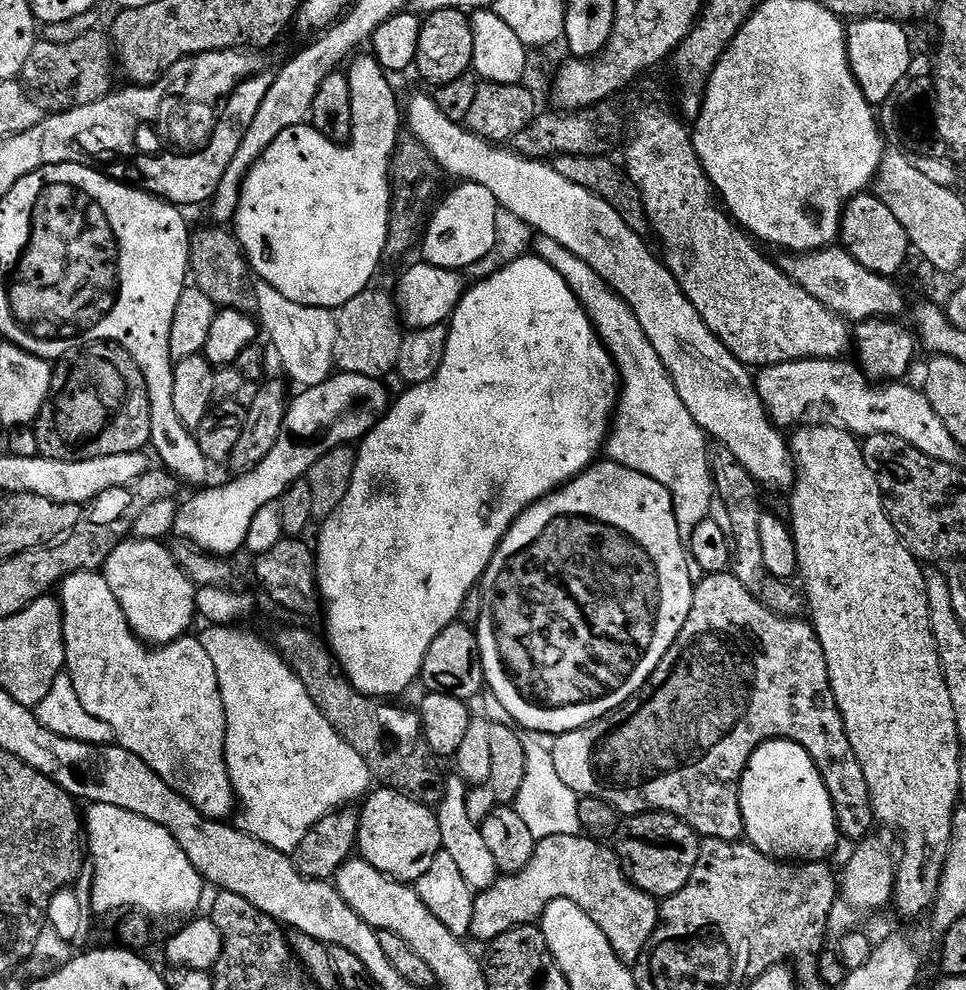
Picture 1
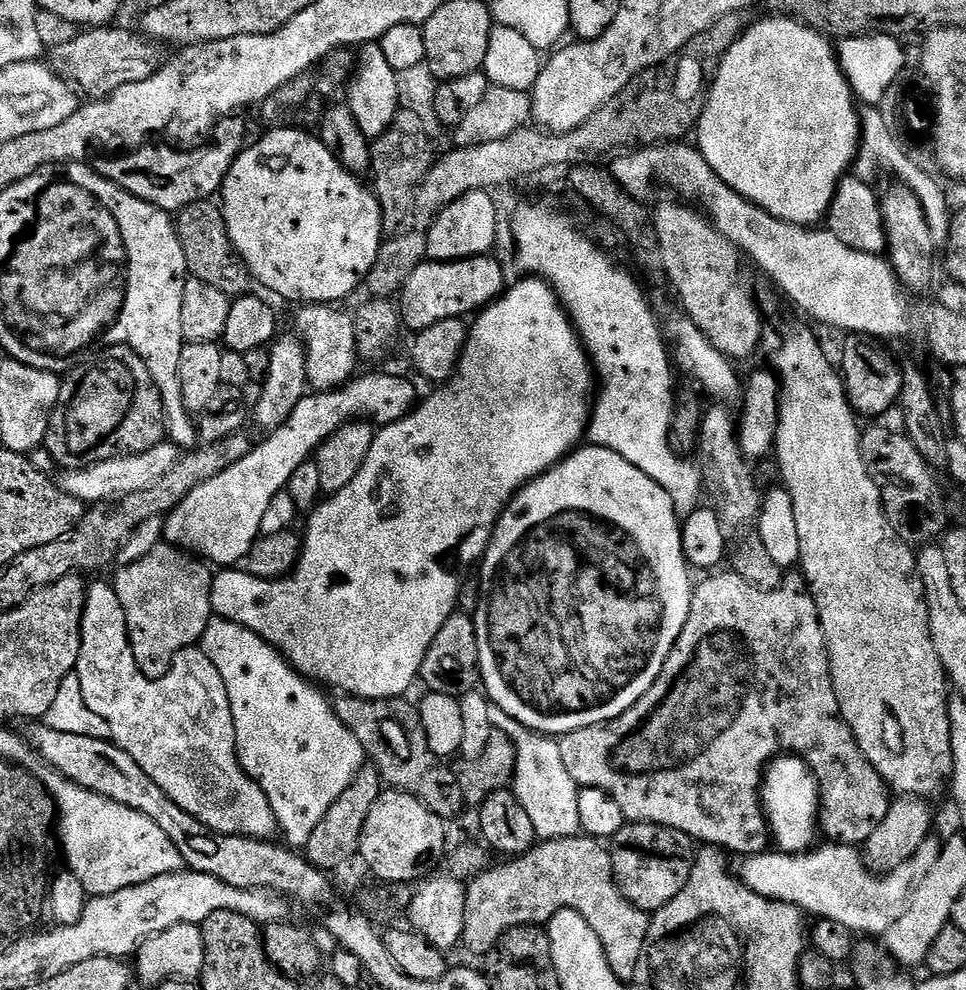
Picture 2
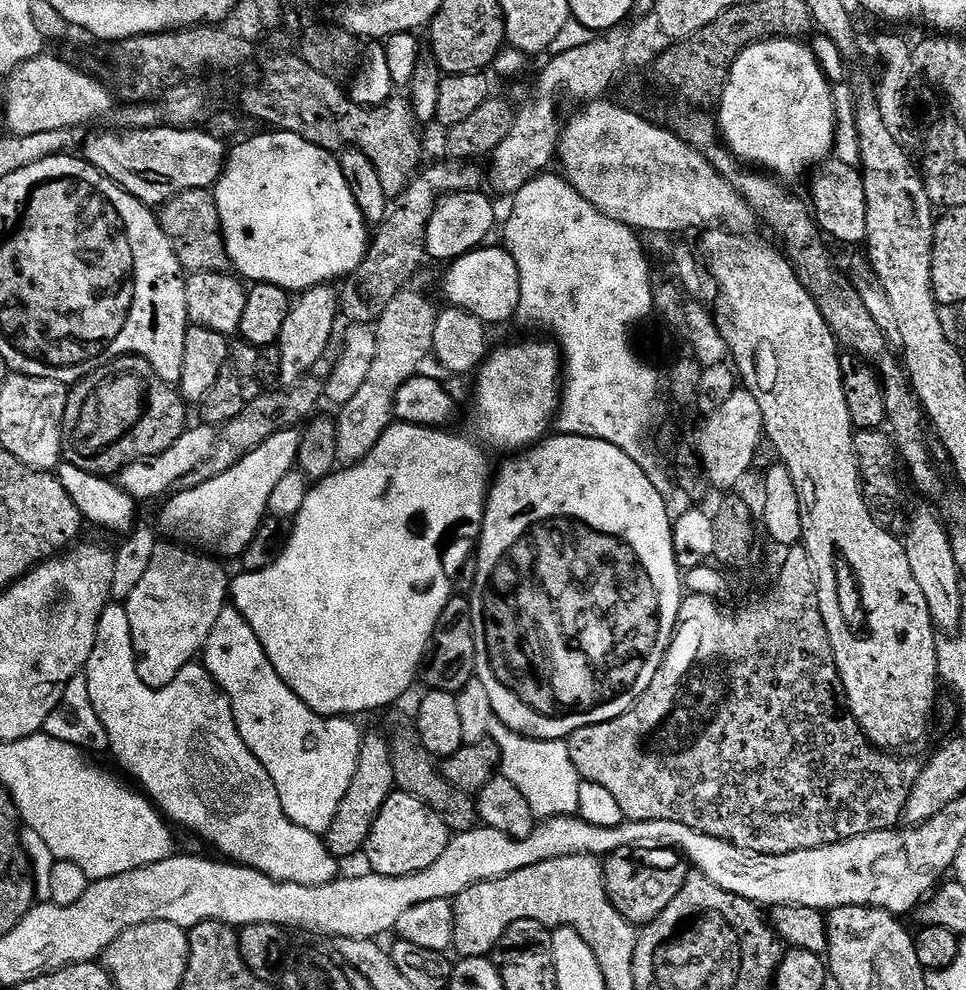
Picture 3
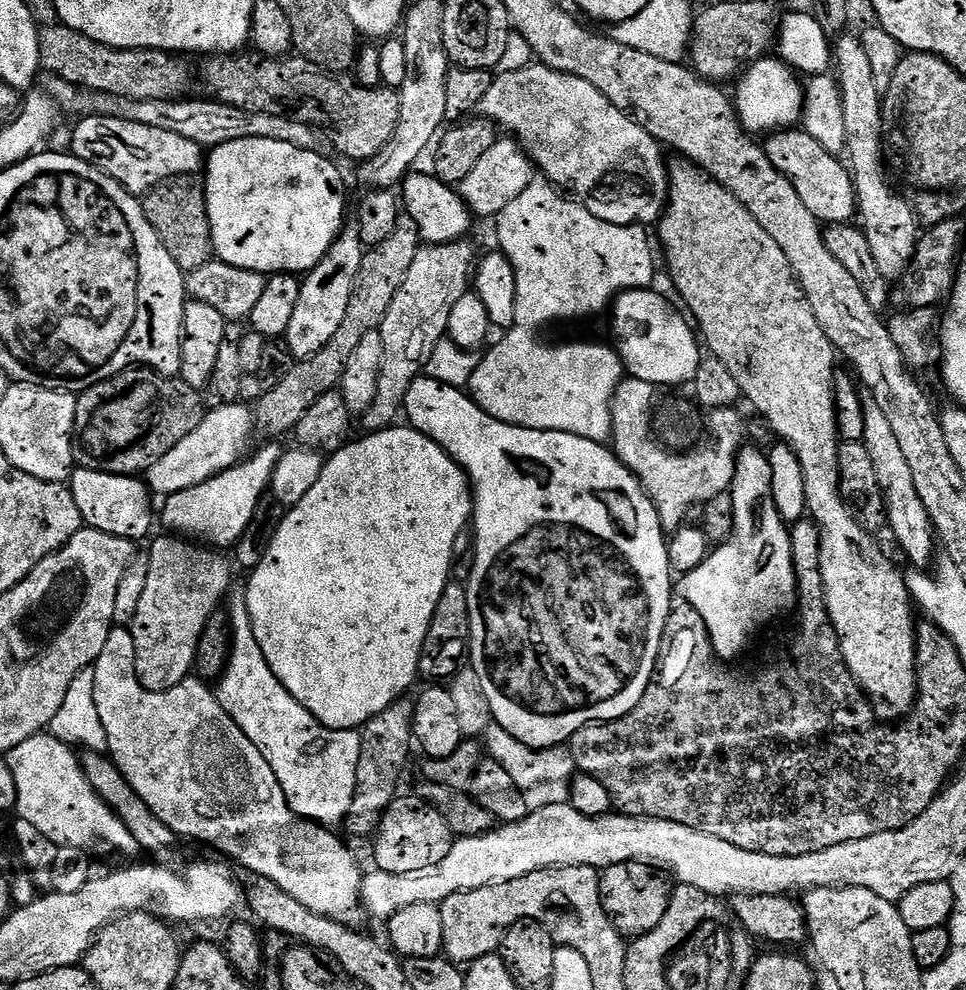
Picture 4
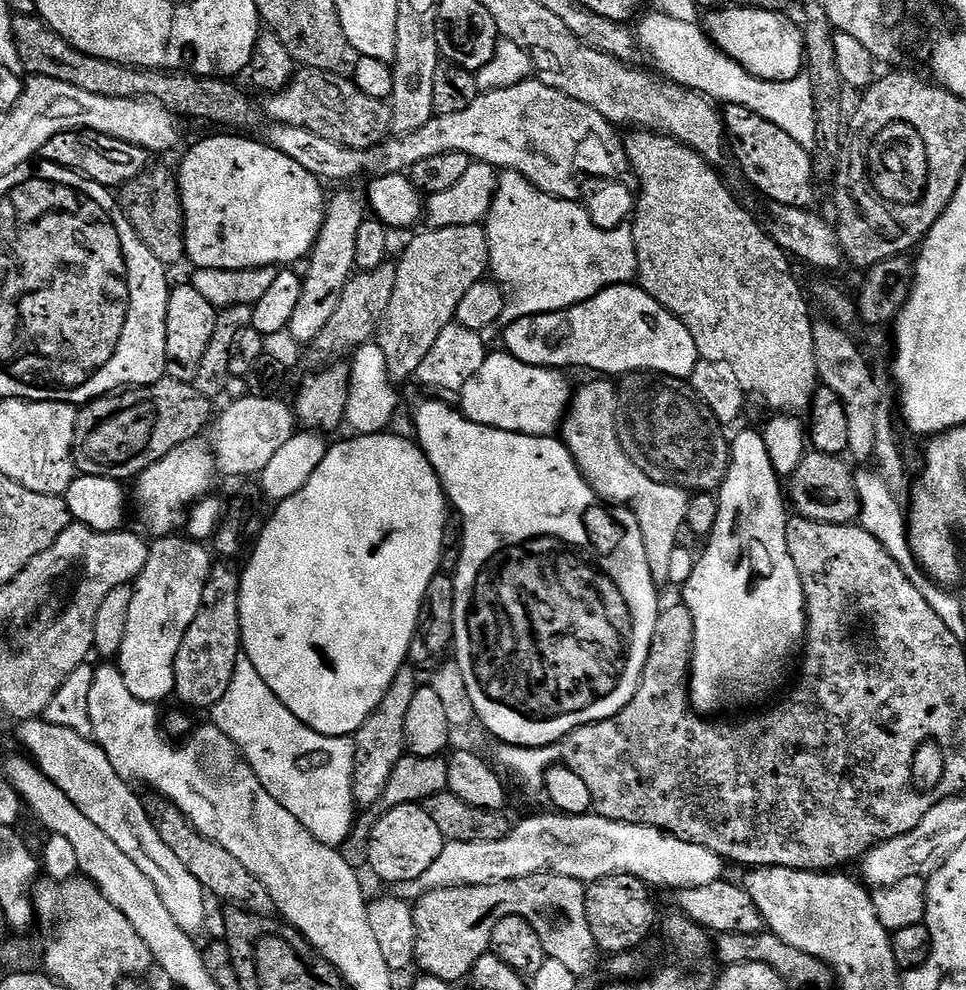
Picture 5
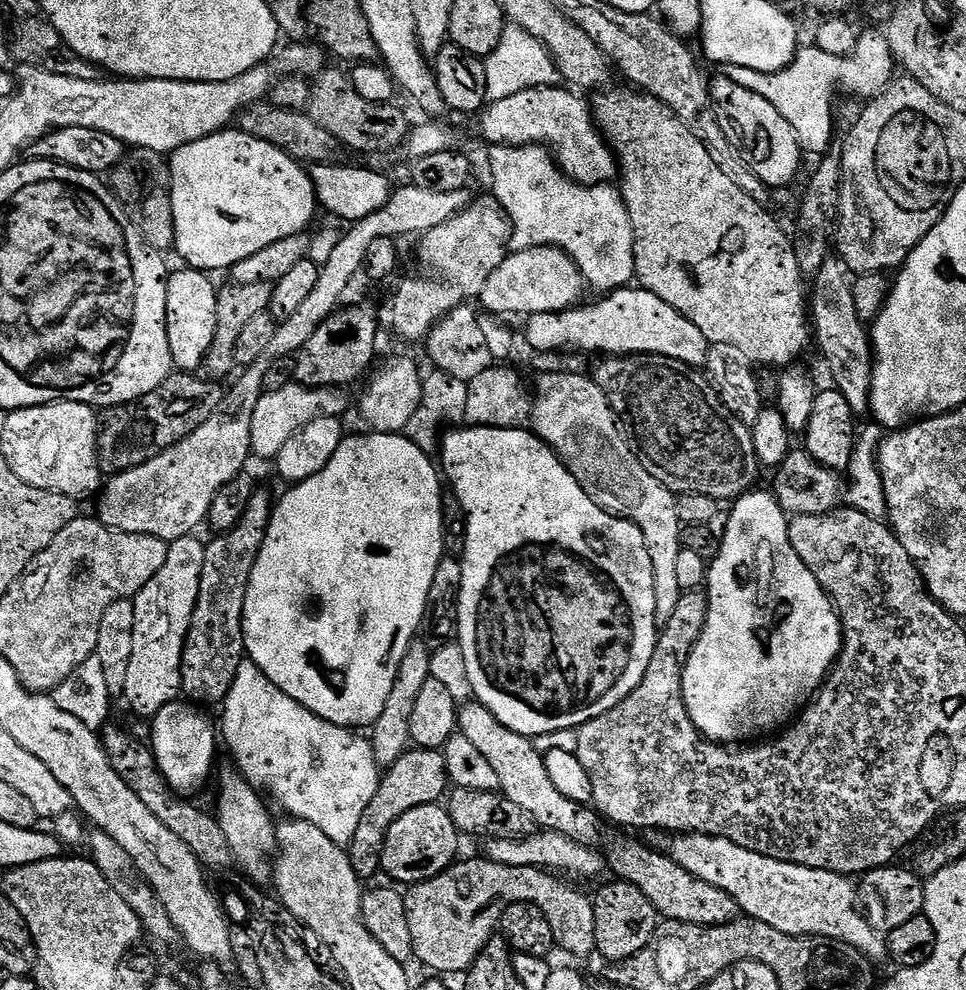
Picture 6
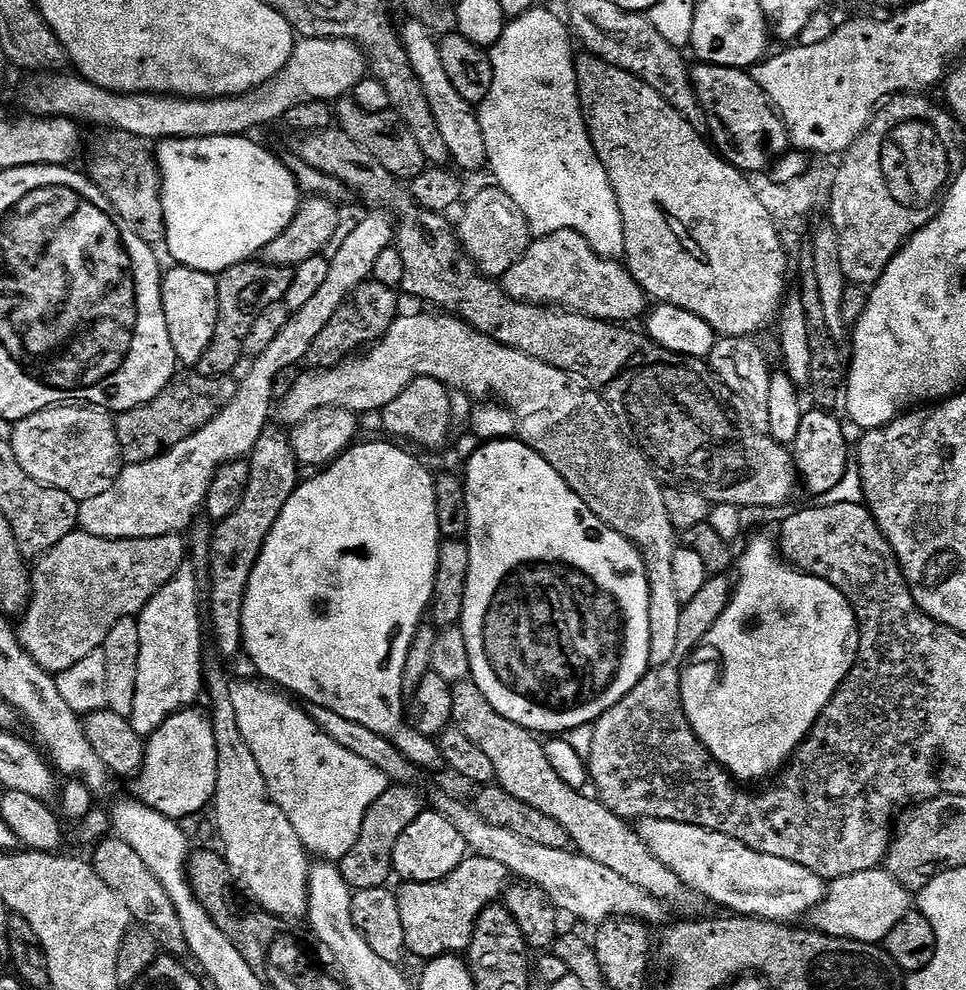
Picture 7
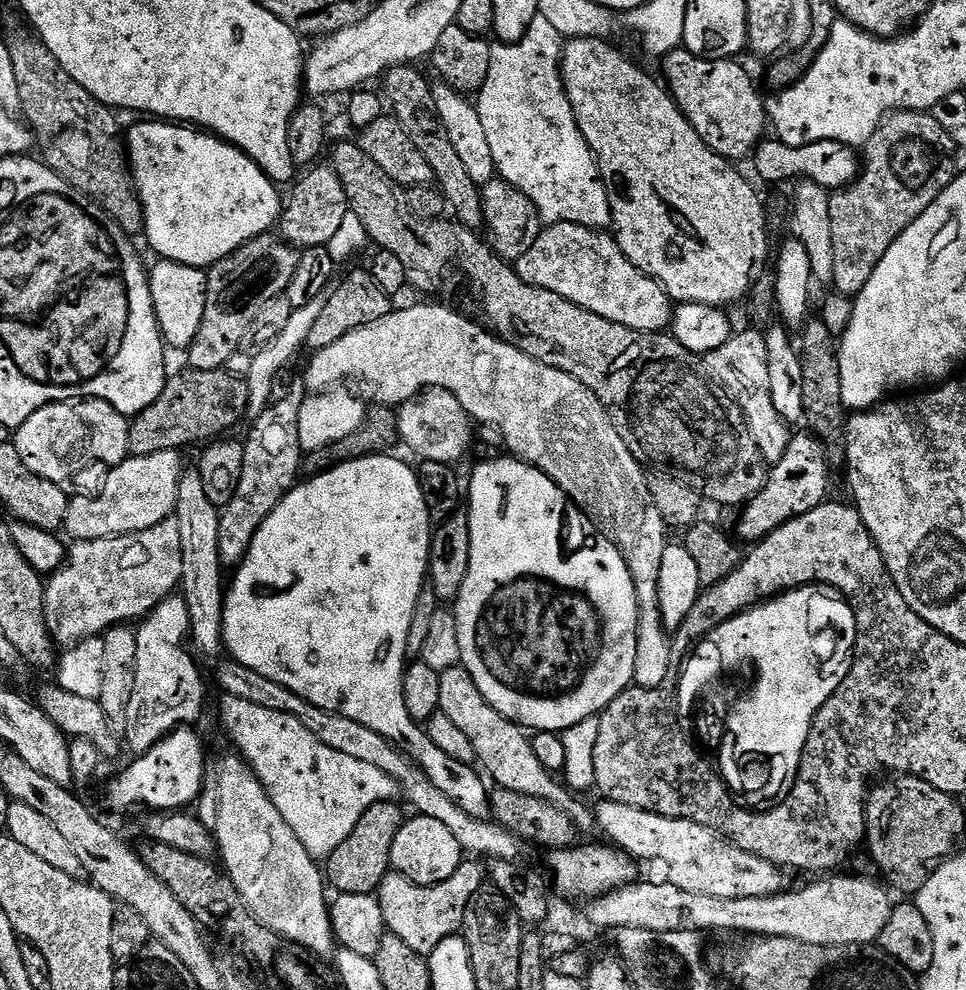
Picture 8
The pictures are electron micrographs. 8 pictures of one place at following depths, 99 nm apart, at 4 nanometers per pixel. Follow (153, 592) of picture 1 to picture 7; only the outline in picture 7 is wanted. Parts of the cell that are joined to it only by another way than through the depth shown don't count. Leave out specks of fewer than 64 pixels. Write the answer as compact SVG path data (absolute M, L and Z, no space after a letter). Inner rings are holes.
M185 562L174 576L140 611L138 617L138 682L134 690L134 706L130 717L134 730L139 736L150 737L171 715L193 707L196 699L202 696L202 660L200 651L204 640L200 637L202 628L202 586L196 582L198 573L191 563Z

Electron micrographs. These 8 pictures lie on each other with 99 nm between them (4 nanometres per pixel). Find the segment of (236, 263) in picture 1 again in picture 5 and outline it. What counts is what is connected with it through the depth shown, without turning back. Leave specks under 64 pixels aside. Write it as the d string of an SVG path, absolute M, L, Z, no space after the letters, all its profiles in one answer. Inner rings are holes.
M148 167L141 176L119 189L118 199L136 233L165 266L185 259L184 204L180 201L180 181L173 169L171 172L168 168Z

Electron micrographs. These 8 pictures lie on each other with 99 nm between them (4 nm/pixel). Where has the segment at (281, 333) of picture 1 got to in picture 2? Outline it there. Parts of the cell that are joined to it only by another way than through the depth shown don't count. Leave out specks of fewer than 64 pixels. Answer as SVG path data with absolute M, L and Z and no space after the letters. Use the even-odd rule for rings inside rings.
M304 306L299 309L296 316L296 328L305 348L308 349L306 358L306 374L308 375L308 387L312 392L333 392L334 389L342 387L357 375L356 360L356 321L351 315L339 312L336 306Z

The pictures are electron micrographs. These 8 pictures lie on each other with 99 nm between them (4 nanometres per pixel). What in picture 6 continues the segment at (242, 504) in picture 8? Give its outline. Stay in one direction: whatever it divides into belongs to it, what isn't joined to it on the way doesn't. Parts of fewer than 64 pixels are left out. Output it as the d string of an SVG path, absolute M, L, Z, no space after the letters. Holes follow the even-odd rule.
M257 490L250 498L246 514L234 526L234 530L213 535L204 549L202 582L194 618L190 622L188 637L182 654L183 695L200 706L223 705L224 699L234 686L238 666L246 658L244 650L244 607L246 590L250 586L250 574L262 542L266 542L266 530L274 507L274 496L264 490Z

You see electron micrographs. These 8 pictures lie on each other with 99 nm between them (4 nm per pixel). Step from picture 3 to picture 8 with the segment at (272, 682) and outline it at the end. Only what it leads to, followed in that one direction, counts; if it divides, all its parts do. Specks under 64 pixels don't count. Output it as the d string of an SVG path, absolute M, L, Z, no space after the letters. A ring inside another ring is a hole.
M224 696L221 701L220 720L224 723L229 738L236 743L235 751L242 754L248 761L252 771L260 779L264 789L268 791L268 796L274 802L274 806L278 806L278 814L282 814L282 818L286 818L286 826L290 826L290 830L294 830L294 834L298 834L298 842L302 842L302 846L306 846L306 850L317 862L327 861L328 856L334 854L334 850L338 850L338 846L342 846L342 842L346 842L346 838L350 838L350 830L354 830L354 826L358 826L358 818L362 818L362 814L366 814L366 810L370 810L370 806L383 800L392 800L397 795L396 781L382 770L378 770L378 766L370 766L370 762L358 762L358 758L350 758L347 754L338 754L338 750L330 750L330 746L326 746L326 742L318 742L318 738L314 738L314 734L310 734L310 730L306 730L306 726L302 726L302 722L298 722L298 718L294 718L290 714L278 714L278 710L266 710L266 706L254 706L251 702L242 702L242 698L233 696Z

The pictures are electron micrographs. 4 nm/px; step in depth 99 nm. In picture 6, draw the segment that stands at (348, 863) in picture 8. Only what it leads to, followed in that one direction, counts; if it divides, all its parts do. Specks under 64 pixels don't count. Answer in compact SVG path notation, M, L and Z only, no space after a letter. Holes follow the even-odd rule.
M434 748L409 750L402 758L398 758L398 762L391 764L381 775L374 799L370 801L370 806L366 806L366 814L362 814L362 822L358 822L358 830L354 830L354 838L346 848L350 862L361 881L368 882L375 872L381 871L382 850L390 826L398 822L402 814L418 806L443 801L449 788L450 781L443 751Z

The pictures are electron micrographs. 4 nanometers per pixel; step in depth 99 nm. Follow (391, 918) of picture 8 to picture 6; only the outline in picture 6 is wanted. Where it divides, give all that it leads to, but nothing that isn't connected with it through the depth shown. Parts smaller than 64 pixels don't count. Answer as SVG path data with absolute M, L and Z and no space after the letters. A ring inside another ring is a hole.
M487 858L481 860L464 860L447 868L442 874L430 878L421 884L413 884L407 889L404 896L404 905L408 911L410 922L410 936L414 942L413 957L421 960L428 968L433 968L433 973L460 972L467 973L478 954L493 936L497 935L500 928L502 914L515 904L533 904L546 914L546 922L550 922L550 930L554 933L557 947L576 956L592 954L596 949L596 923L594 922L595 903L590 896L582 894L572 884L567 884L567 879L553 874L542 868L530 866L506 866Z

